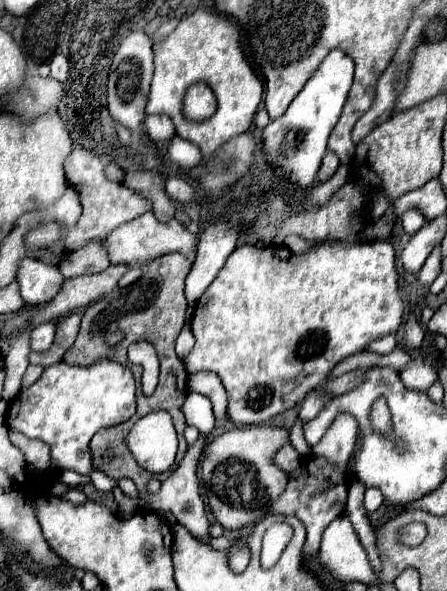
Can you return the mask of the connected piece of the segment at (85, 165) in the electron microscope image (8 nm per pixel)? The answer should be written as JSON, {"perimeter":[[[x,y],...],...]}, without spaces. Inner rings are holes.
{"perimeter":[[[79,147],[71,151],[71,155],[65,163],[65,173],[67,173],[69,183],[75,187],[75,191],[81,197],[81,205],[83,205],[81,219],[71,229],[65,229],[61,223],[43,223],[43,225],[35,227],[27,235],[27,245],[31,249],[63,245],[67,251],[75,251],[75,249],[83,247],[85,243],[89,243],[89,241],[103,241],[121,223],[127,223],[127,221],[143,215],[145,211],[151,211],[151,201],[143,199],[141,195],[137,195],[135,191],[131,191],[123,183],[109,181],[105,177],[103,169],[105,169],[105,163],[95,153],[79,149]]]}

